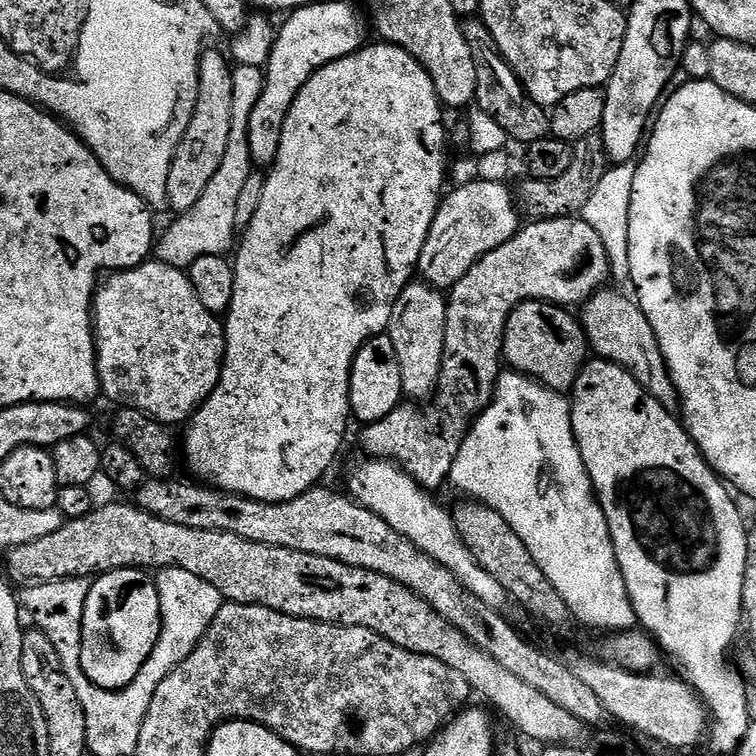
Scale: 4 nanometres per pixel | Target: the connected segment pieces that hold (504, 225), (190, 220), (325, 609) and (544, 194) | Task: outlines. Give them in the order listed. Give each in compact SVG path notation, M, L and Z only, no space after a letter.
M475 178L469 180L469 184L462 185L457 192L449 191L441 199L420 255L419 275L423 283L430 284L437 290L452 289L462 274L474 266L474 262L490 254L490 250L498 250L502 242L514 238L514 234L522 227L521 209L514 199L513 189L511 192L507 183L486 182Z
M236 64L232 69L232 81L234 82L234 108L230 118L230 146L226 146L226 154L222 157L222 166L218 166L213 180L206 186L202 198L188 212L181 212L175 217L176 221L164 232L164 237L159 237L154 248L154 256L161 264L169 264L175 268L187 270L191 264L198 262L198 258L207 256L223 256L233 251L238 240L238 228L236 232L236 219L240 216L240 199L248 188L248 179L252 176L254 165L250 158L250 142L246 138L246 130L250 126L250 110L254 110L254 102L258 102L258 94L262 94L264 85L264 68Z
M132 502L104 504L101 508L99 505L82 518L65 520L61 528L54 530L54 534L46 534L46 538L38 538L31 540L29 544L7 549L6 556L8 556L6 575L9 581L20 586L45 584L51 580L92 578L101 572L113 572L123 568L159 570L180 567L214 586L214 589L221 592L225 601L266 606L287 616L317 620L323 624L374 630L374 634L382 634L386 642L394 642L394 646L402 646L402 650L438 658L438 662L446 662L450 670L458 670L458 674L466 678L466 682L477 697L485 696L490 703L500 708L505 718L510 720L522 735L537 740L540 746L572 746L579 741L576 739L580 736L582 725L578 718L574 718L574 714L562 710L562 706L550 702L550 698L534 690L534 686L522 682L522 678L518 678L517 675L510 674L510 670L506 670L490 654L486 654L486 650L480 650L474 642L470 642L470 638L466 638L462 630L450 626L450 622L446 622L446 618L442 618L442 614L438 614L438 610L434 610L430 602L414 594L414 590L394 582L394 578L386 578L386 574L374 574L374 570L346 566L334 558L322 558L318 554L306 554L302 550L286 550L282 546L250 542L250 538L242 538L238 534L178 526L178 522L166 522Z
M595 132L586 138L575 141L570 170L566 170L566 174L562 174L562 178L550 178L549 180L524 178L520 184L520 192L518 188L519 207L527 215L529 212L529 217L538 220L553 220L559 216L576 216L583 213L597 180L603 178L605 171L604 143L599 132Z

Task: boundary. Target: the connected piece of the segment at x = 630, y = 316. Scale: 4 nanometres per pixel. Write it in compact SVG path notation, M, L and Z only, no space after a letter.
M608 291L596 292L584 301L584 313L579 313L578 316L584 333L588 335L589 349L599 359L622 366L667 412L675 413L680 407L680 395L676 392L666 362L662 358L658 338L654 338L654 330L650 322L646 322L646 314L642 314L635 299L628 297L627 300L620 292Z

